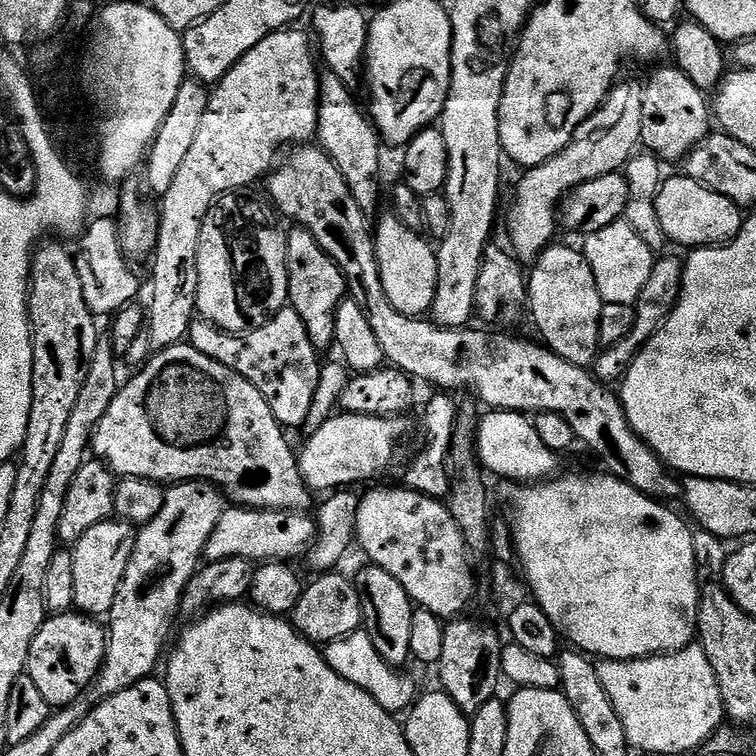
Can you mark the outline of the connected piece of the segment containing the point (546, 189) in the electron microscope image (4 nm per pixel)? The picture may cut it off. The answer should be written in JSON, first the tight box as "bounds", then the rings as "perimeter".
{"bounds":[507,83,644,262],"perimeter":[[[617,83],[604,103],[581,122],[578,130],[574,130],[570,142],[558,155],[523,173],[524,177],[512,196],[512,209],[508,212],[507,243],[517,260],[535,262],[557,239],[558,213],[568,193],[594,178],[620,172],[632,159],[642,144],[643,97],[644,89],[639,83]]]}

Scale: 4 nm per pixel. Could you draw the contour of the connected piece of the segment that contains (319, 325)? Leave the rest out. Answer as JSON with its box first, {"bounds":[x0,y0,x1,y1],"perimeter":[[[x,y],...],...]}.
{"bounds":[286,226,348,354],"perimeter":[[[299,226],[287,229],[286,270],[288,271],[288,304],[302,318],[306,334],[316,347],[317,353],[324,354],[336,343],[336,315],[338,306],[348,296],[348,279],[335,262],[328,257],[326,250],[318,246],[314,234]]]}

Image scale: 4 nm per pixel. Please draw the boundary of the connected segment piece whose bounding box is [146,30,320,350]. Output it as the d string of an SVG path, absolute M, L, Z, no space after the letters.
M292 31L272 32L266 38L262 38L262 42L258 42L254 50L247 52L211 89L206 114L202 114L202 123L198 125L198 135L190 145L190 151L186 153L186 159L178 169L178 174L174 174L174 183L170 185L170 190L166 190L166 194L159 201L160 229L156 239L156 250L150 257L152 301L146 304L146 331L153 349L169 348L172 344L181 343L187 337L188 329L197 315L196 251L202 220L208 217L208 211L214 201L233 190L247 189L252 186L248 184L254 183L260 175L263 177L271 173L277 163L276 155L287 144L300 146L311 141L316 135L320 109L320 79L318 64L314 59L314 44L307 31Z

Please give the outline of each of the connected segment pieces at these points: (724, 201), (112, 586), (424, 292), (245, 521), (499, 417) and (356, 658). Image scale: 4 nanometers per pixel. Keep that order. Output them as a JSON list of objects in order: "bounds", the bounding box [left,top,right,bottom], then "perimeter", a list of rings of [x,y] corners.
[{"bounds":[656,174,746,250],"perimeter":[[[683,174],[669,175],[661,183],[656,206],[657,220],[661,223],[665,237],[671,243],[673,240],[674,243],[681,244],[684,250],[726,244],[740,233],[746,219],[739,204]]]},{"bounds":[71,518,137,618],"perimeter":[[[109,518],[98,526],[90,526],[71,549],[74,562],[74,605],[81,613],[93,618],[103,617],[114,606],[114,594],[126,574],[130,554],[134,550],[137,529],[119,519]]]},{"bounds":[374,214,438,317],"perimeter":[[[385,214],[380,225],[375,225],[374,239],[386,298],[390,298],[394,310],[407,316],[423,317],[434,302],[438,278],[433,245],[421,233],[406,230],[406,226],[402,226],[402,222],[398,222],[398,218],[391,214]]]},{"bounds":[203,507,318,562],"perimeter":[[[225,507],[214,534],[204,547],[203,559],[225,560],[242,558],[253,562],[292,562],[295,556],[303,557],[316,541],[318,525],[307,511],[287,512],[277,508]]]},{"bounds":[476,410,561,482],"perimeter":[[[492,410],[484,415],[478,420],[476,455],[489,473],[492,471],[496,476],[516,480],[512,482],[543,482],[561,471],[561,457],[550,451],[542,438],[538,438],[535,423],[525,413]]]},{"bounds":[322,630,418,714],"perimeter":[[[363,630],[352,632],[349,636],[343,636],[334,642],[323,645],[322,651],[324,661],[330,666],[330,670],[334,670],[334,674],[338,674],[342,678],[346,678],[346,682],[354,682],[354,686],[366,690],[366,694],[370,694],[370,698],[374,698],[374,702],[378,702],[378,706],[382,706],[388,712],[404,714],[416,703],[418,691],[416,692],[415,682],[408,676],[400,676],[404,674],[384,661],[382,654],[378,654],[378,650],[374,650],[374,642],[370,642],[367,632]]]}]

